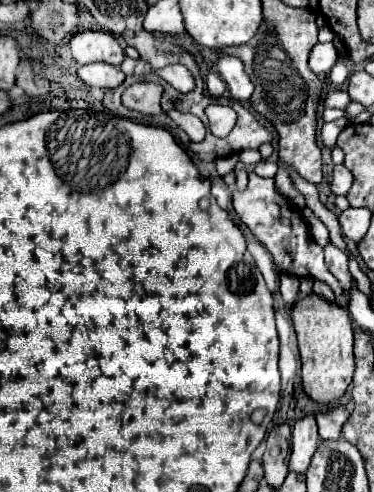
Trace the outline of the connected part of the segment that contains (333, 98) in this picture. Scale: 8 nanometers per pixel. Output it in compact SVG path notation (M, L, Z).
M330 91L324 99L324 107L334 107L334 109L344 109L350 103L350 97L346 91Z

